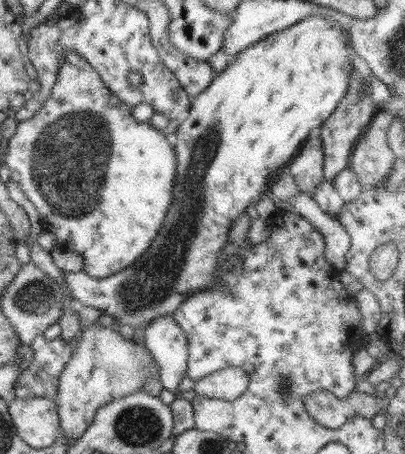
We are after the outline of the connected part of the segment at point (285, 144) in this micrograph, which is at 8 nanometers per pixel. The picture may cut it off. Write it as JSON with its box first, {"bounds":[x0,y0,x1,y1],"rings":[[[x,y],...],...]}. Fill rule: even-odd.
{"bounds":[62,16,354,327],"rings":[[[310,16],[302,20],[299,24],[294,24],[285,30],[280,30],[279,32],[274,32],[266,36],[263,40],[257,42],[257,44],[237,54],[234,61],[228,63],[225,70],[218,73],[208,88],[192,99],[187,114],[180,119],[180,125],[177,128],[177,144],[173,146],[175,153],[177,153],[175,182],[173,182],[173,186],[175,186],[175,188],[173,188],[173,204],[171,204],[171,208],[169,208],[169,212],[167,212],[167,216],[165,216],[165,222],[163,222],[163,226],[161,226],[161,230],[159,230],[159,236],[153,239],[149,250],[145,250],[145,252],[133,262],[133,266],[120,270],[111,276],[93,278],[83,270],[75,273],[64,273],[62,271],[65,282],[71,291],[71,296],[85,304],[85,306],[101,309],[104,314],[114,316],[114,318],[118,320],[117,324],[128,324],[131,327],[145,327],[158,316],[172,314],[172,312],[177,310],[179,306],[181,306],[181,303],[192,294],[210,290],[212,286],[216,286],[216,284],[218,284],[218,276],[220,275],[217,258],[221,255],[224,245],[228,244],[227,233],[231,225],[235,224],[235,220],[237,220],[243,212],[246,212],[246,208],[250,204],[254,204],[255,200],[259,200],[259,197],[268,191],[274,174],[290,164],[291,160],[293,160],[300,151],[306,139],[325,123],[325,119],[333,114],[339,101],[345,96],[349,86],[350,74],[354,69],[353,61],[349,59],[351,48],[348,34],[346,34],[347,31],[348,30],[342,28],[340,22],[336,22],[336,20],[330,20],[330,18],[326,18],[326,16]]]}

